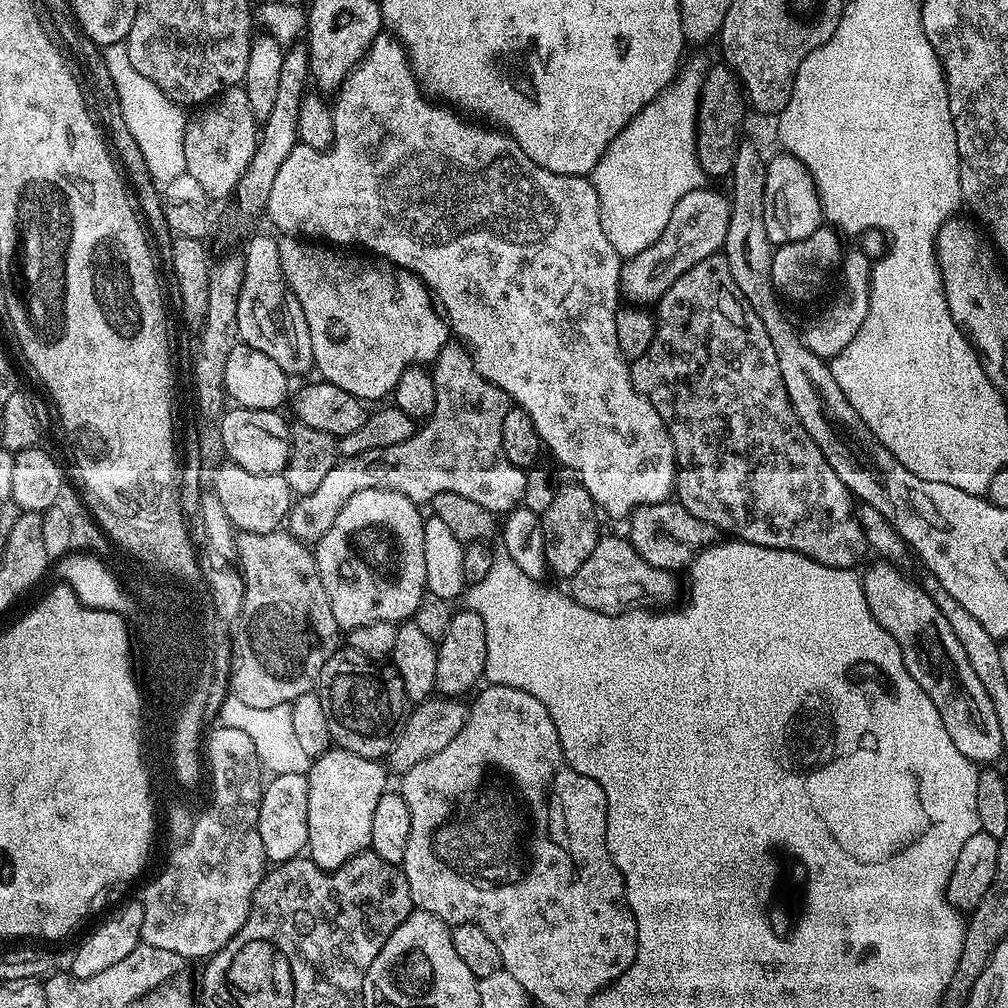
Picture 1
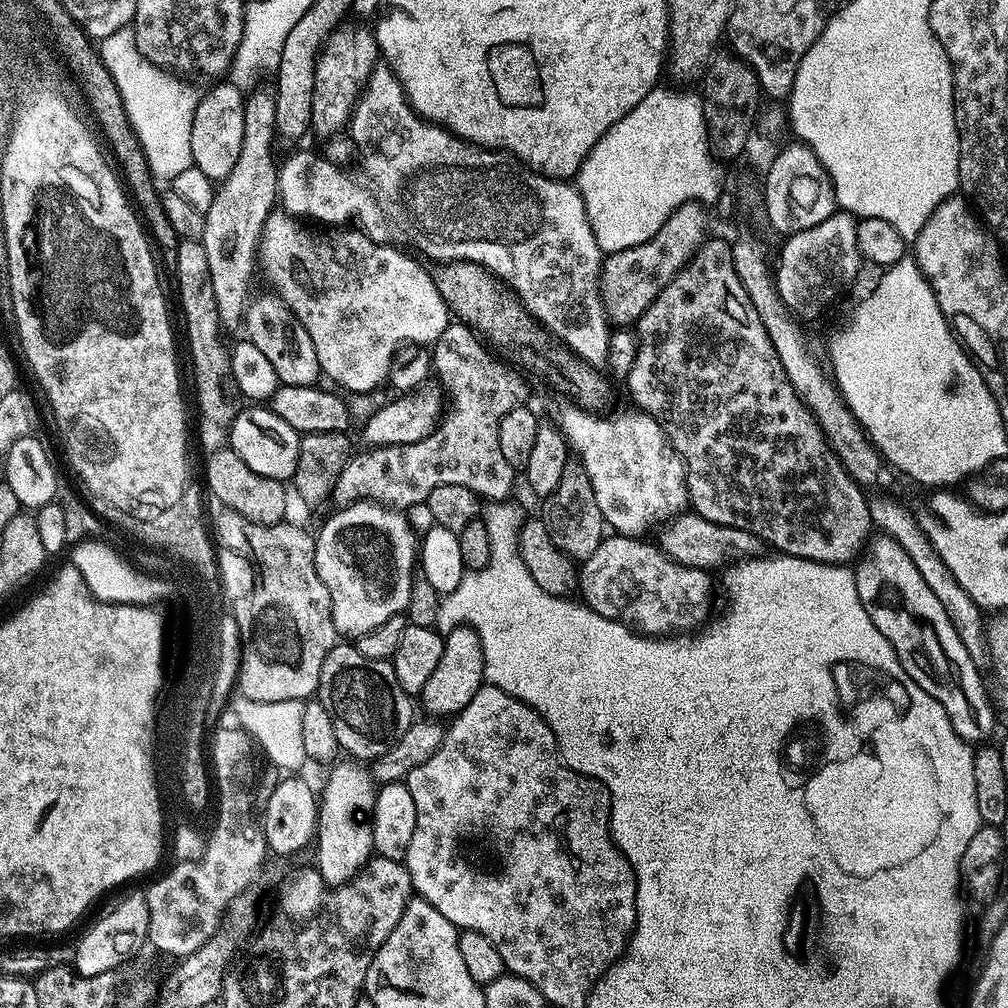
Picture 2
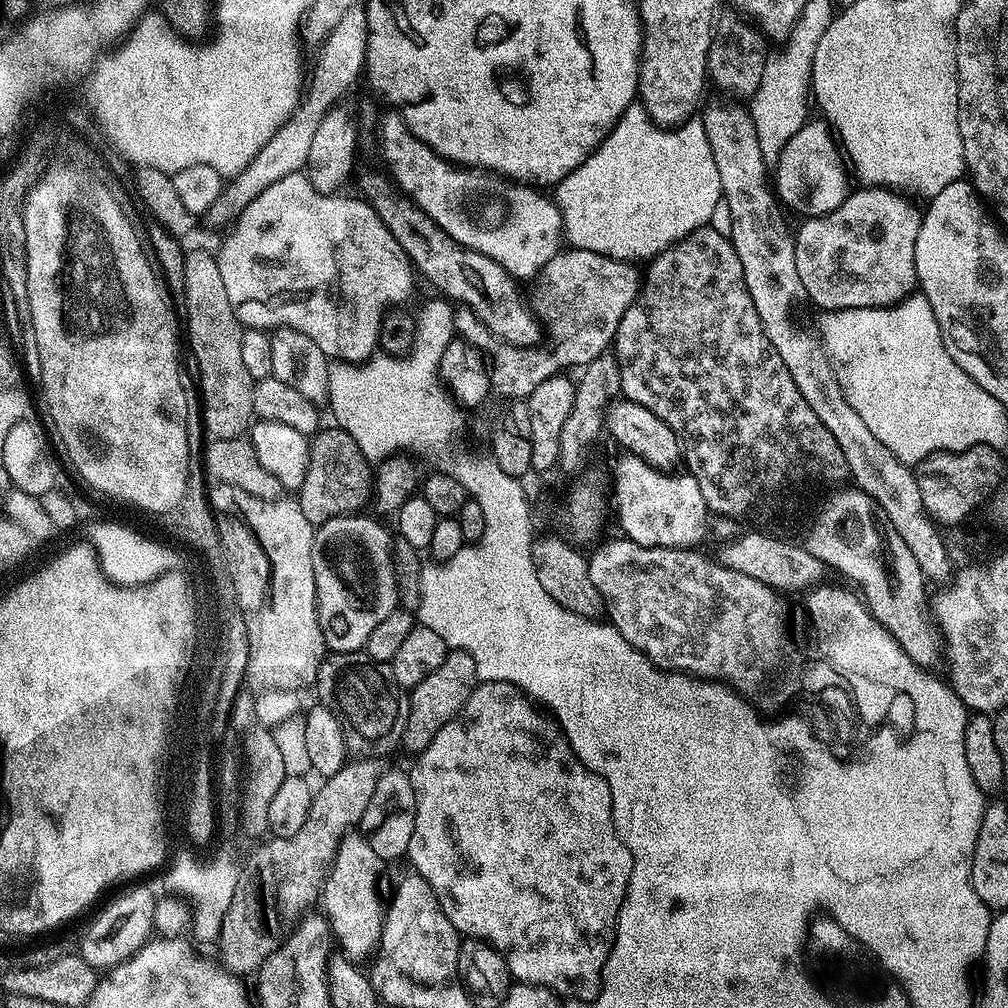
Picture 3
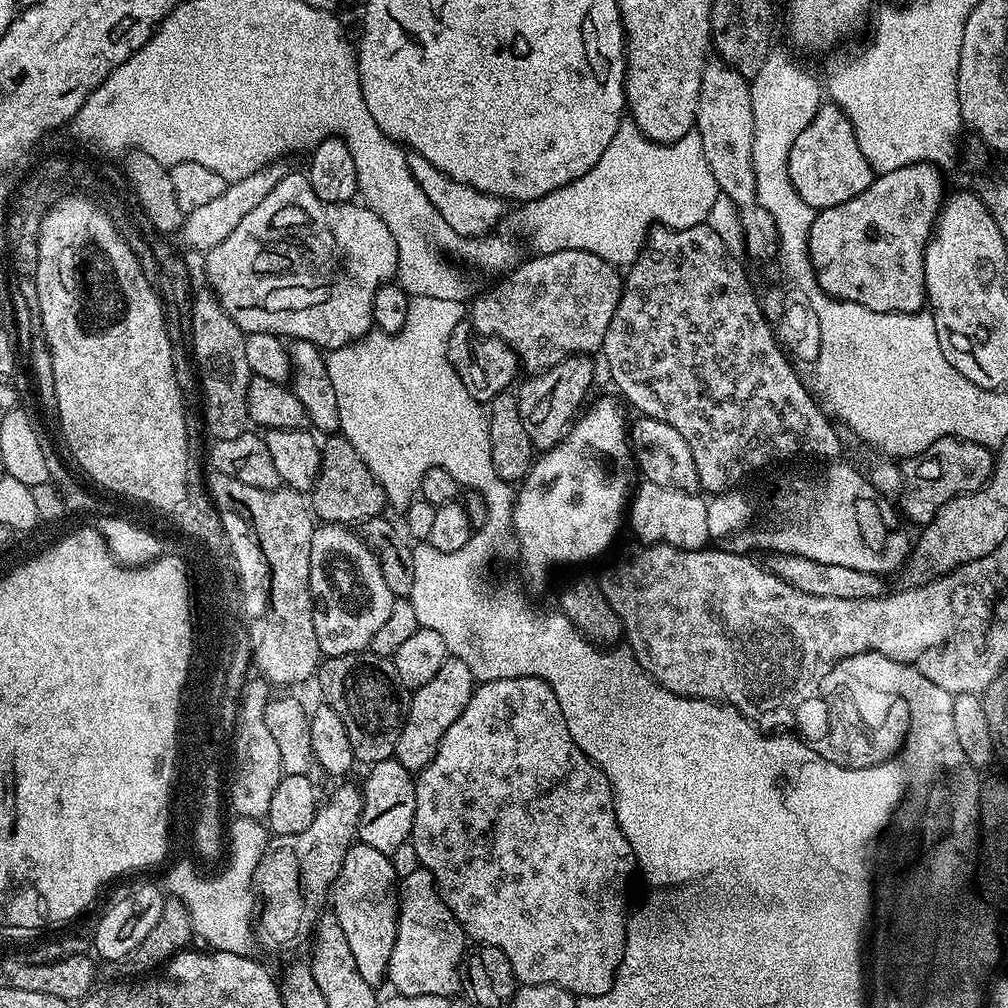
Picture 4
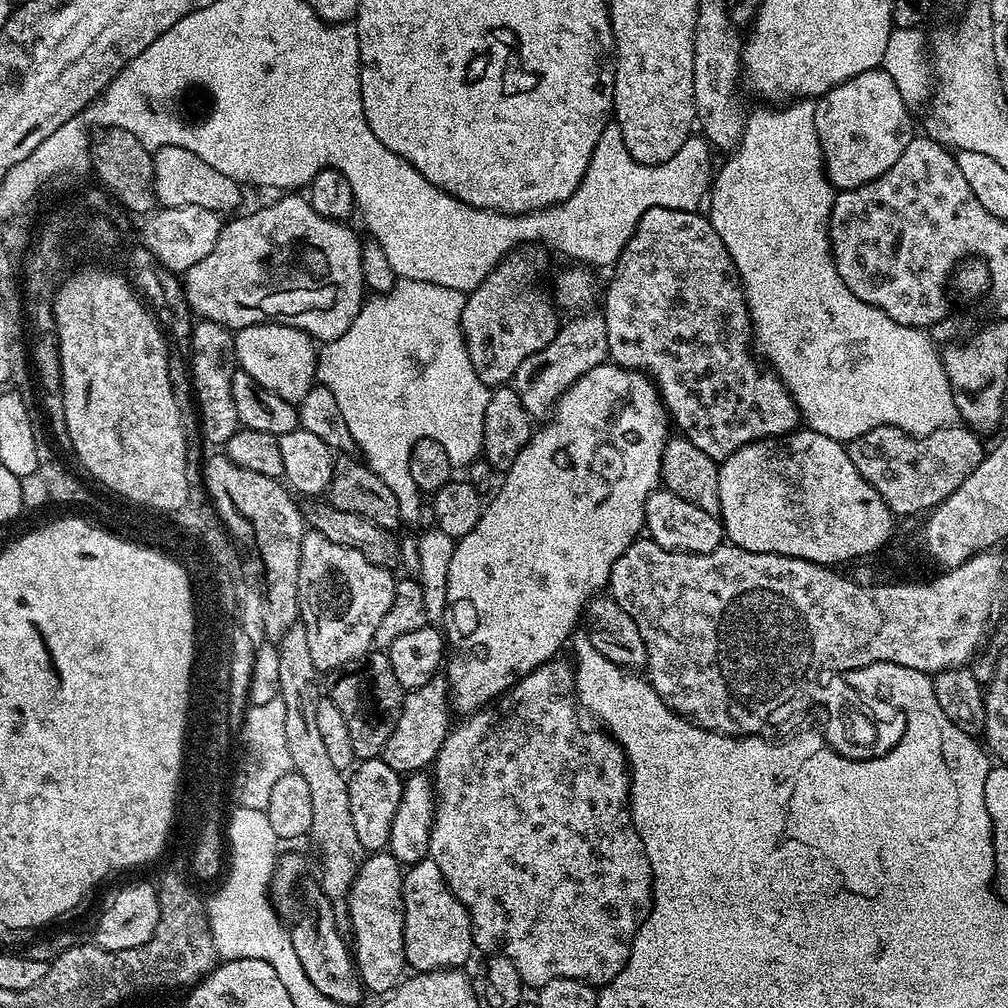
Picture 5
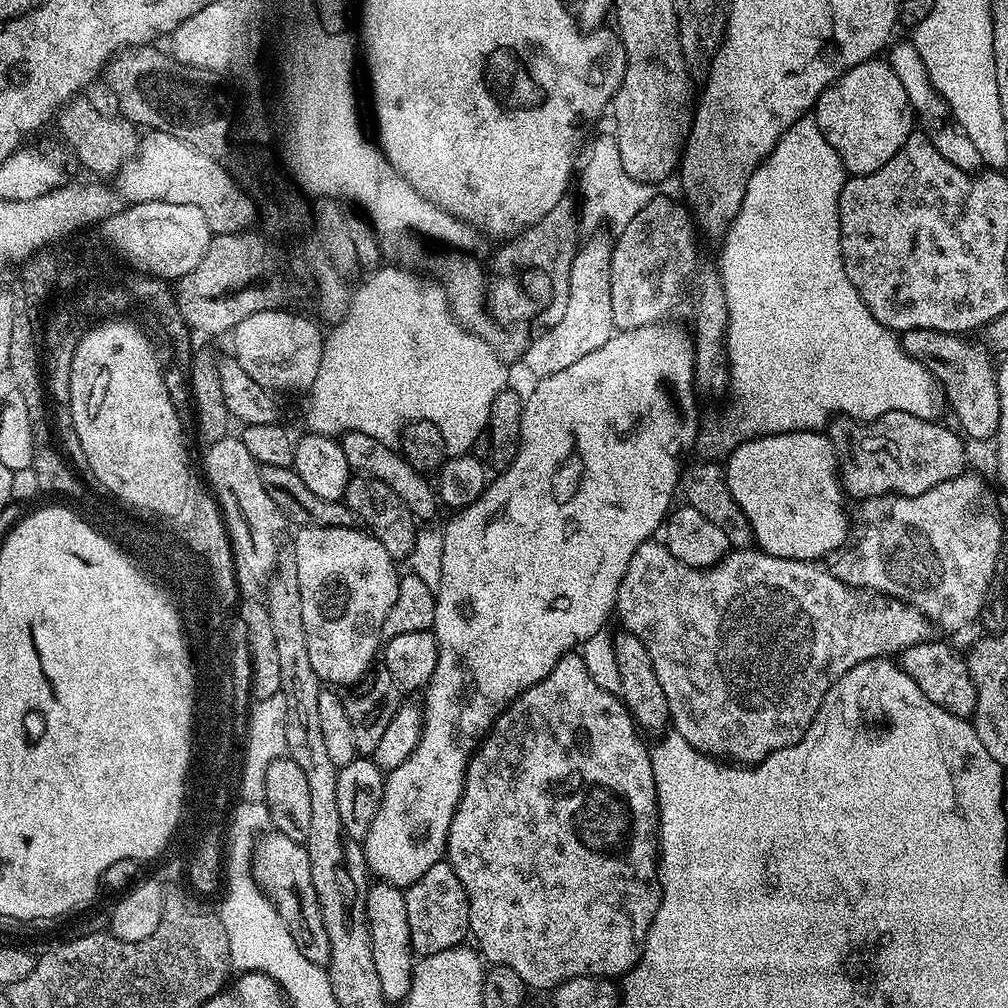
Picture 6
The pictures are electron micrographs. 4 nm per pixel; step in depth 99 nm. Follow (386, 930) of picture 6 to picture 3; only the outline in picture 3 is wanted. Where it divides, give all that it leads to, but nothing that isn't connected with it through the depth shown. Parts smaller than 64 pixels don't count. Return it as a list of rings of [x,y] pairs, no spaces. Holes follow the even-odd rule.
[[[349,834],[338,846],[332,868],[320,889],[319,903],[324,904],[323,915],[332,925],[339,949],[341,946],[343,955],[353,962],[367,961],[380,946],[386,911],[385,901],[380,901],[380,892],[376,889],[380,884],[380,868],[382,861],[374,850],[370,850],[367,836]]]

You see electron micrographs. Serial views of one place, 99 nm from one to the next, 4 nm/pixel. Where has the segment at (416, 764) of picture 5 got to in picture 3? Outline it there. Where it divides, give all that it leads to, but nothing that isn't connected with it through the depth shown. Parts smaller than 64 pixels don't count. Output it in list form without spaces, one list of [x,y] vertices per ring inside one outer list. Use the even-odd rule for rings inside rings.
[[[459,650],[449,651],[442,666],[438,666],[438,670],[430,674],[430,678],[422,678],[422,682],[418,682],[418,686],[411,689],[408,697],[410,714],[404,731],[403,747],[408,747],[412,754],[419,754],[426,746],[430,746],[430,742],[434,742],[434,734],[438,734],[438,730],[442,730],[446,722],[454,720],[466,706],[477,683],[474,658]]]

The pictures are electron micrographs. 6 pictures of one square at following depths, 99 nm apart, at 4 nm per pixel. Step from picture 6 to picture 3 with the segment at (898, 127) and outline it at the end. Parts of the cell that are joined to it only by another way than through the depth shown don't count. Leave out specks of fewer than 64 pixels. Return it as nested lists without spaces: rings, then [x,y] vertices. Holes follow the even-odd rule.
[[[807,122],[786,142],[774,163],[774,191],[789,213],[797,212],[800,218],[825,216],[838,210],[838,206],[842,206],[848,196],[848,176],[850,172],[845,157],[829,125]]]

